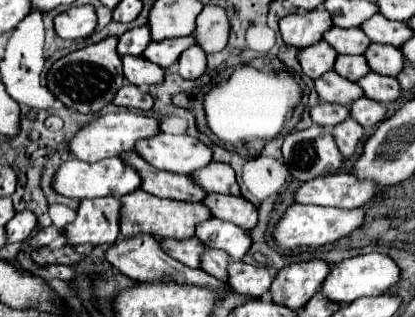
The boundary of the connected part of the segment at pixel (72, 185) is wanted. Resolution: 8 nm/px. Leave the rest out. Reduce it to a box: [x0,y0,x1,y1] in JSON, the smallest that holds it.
[52,157,142,201]

